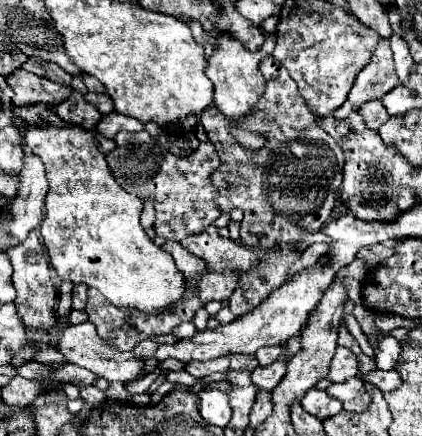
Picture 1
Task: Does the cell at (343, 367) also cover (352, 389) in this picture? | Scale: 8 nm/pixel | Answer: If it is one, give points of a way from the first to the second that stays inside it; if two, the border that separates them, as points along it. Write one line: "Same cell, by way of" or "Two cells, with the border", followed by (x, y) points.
Two cells, with the border (333, 383), (342, 383), (346, 380), (349, 380), (350, 378), (353, 378), (354, 376), (360, 377)

